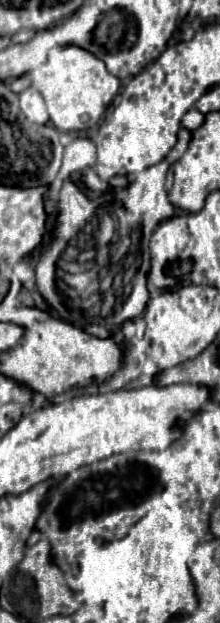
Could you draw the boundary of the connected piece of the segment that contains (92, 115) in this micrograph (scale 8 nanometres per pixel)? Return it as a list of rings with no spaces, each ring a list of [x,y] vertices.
[[[70,44],[54,46],[48,52],[48,60],[42,66],[30,70],[28,78],[32,88],[36,88],[46,100],[50,122],[62,132],[78,132],[98,126],[106,108],[120,90],[120,78],[110,74],[102,60],[98,60],[92,52]]]

